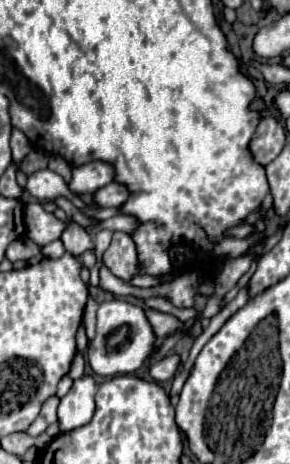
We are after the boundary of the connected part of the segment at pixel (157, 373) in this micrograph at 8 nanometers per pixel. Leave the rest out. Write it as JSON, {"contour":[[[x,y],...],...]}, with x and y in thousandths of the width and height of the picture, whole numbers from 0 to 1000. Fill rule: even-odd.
{"contour":[[[579,765],[579,769],[566,769],[559,778],[531,778],[531,782],[517,787],[517,813],[524,813],[538,825],[572,821],[572,817],[593,817],[614,782],[621,782],[614,765]]]}

